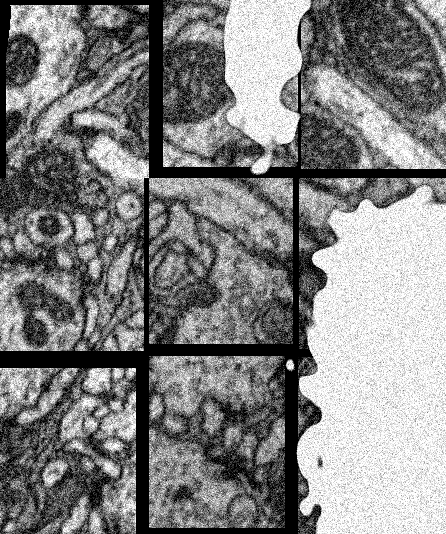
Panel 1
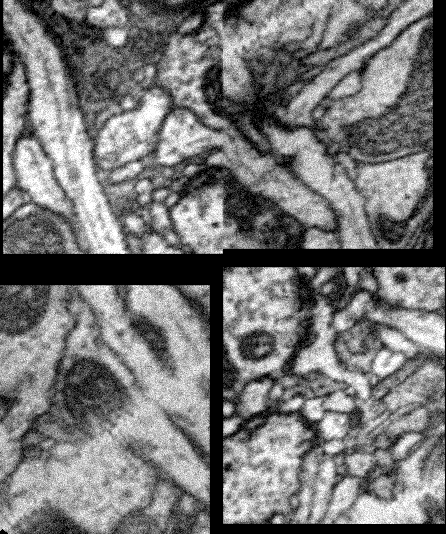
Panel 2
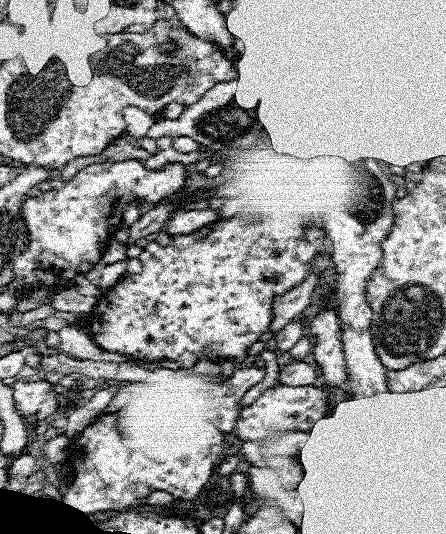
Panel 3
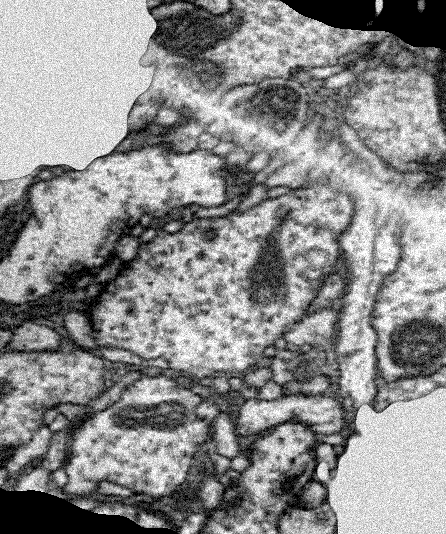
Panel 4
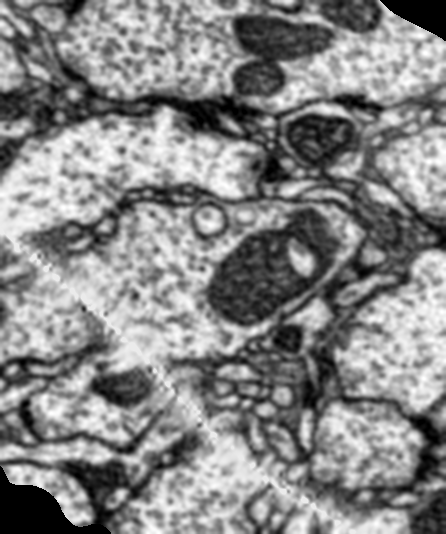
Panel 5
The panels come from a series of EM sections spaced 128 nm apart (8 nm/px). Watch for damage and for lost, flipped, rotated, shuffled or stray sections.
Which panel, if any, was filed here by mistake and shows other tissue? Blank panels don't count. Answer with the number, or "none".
none

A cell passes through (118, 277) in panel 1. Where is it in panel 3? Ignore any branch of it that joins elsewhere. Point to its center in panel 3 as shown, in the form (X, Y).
(129, 394)

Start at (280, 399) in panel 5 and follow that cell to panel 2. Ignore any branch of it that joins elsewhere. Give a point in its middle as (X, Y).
(120, 174)

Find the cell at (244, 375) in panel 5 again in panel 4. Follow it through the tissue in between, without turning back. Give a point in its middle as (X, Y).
(256, 379)

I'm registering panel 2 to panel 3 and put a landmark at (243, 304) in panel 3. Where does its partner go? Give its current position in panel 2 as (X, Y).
(189, 229)

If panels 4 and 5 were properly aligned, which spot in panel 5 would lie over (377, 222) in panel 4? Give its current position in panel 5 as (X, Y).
(371, 261)

